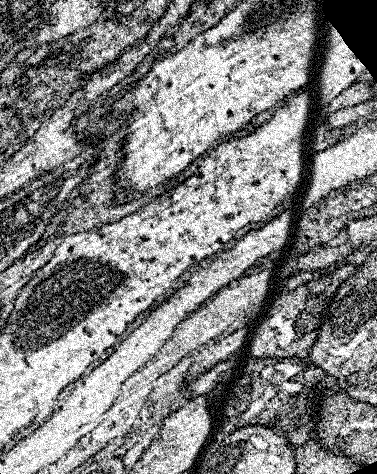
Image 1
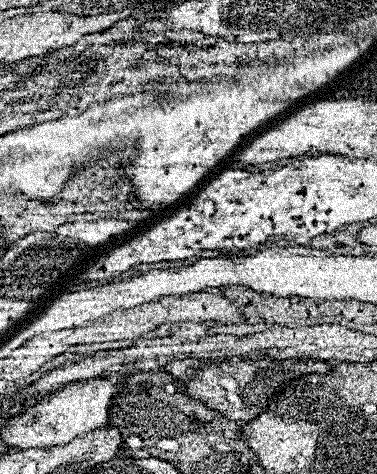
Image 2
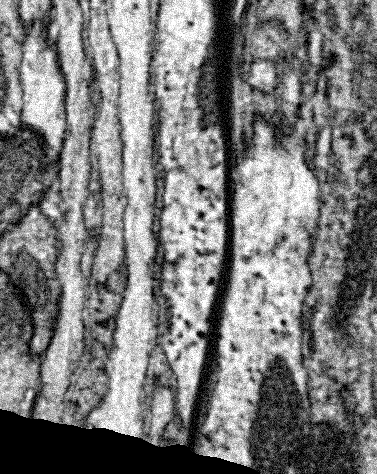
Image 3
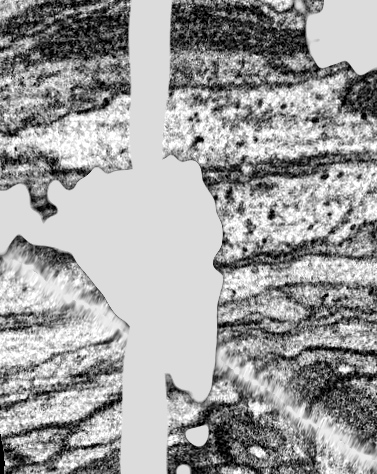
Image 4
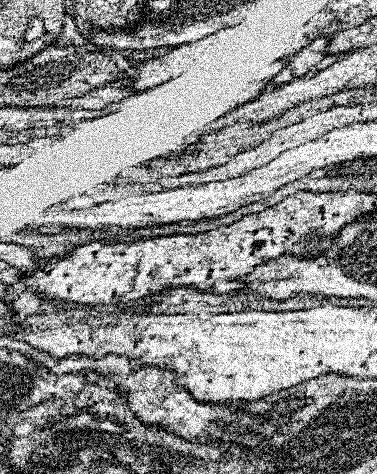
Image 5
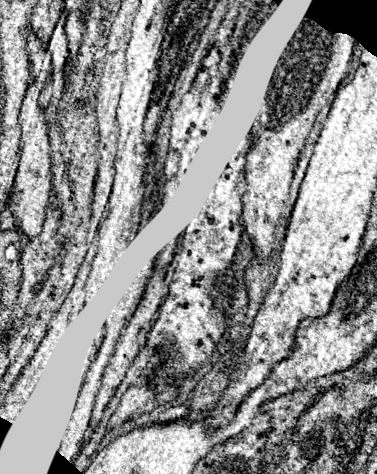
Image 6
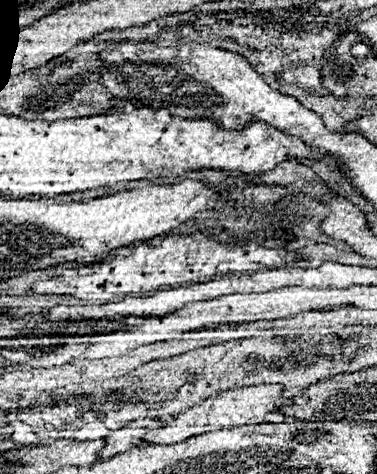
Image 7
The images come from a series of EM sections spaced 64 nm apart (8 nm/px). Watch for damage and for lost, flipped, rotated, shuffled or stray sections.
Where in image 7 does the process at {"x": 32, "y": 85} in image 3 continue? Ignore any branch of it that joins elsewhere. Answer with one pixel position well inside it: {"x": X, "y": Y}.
{"x": 242, "y": 406}

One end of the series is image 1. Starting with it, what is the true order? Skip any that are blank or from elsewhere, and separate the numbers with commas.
1, 2, 3, 4, 5, 6, 7

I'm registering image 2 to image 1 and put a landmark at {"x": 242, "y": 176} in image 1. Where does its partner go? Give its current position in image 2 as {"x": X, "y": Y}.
{"x": 233, "y": 207}

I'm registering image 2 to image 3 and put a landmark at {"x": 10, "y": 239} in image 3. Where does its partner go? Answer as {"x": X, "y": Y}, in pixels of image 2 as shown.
{"x": 233, "y": 408}

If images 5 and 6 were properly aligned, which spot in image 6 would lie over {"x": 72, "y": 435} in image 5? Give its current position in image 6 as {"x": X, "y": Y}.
{"x": 312, "y": 438}

